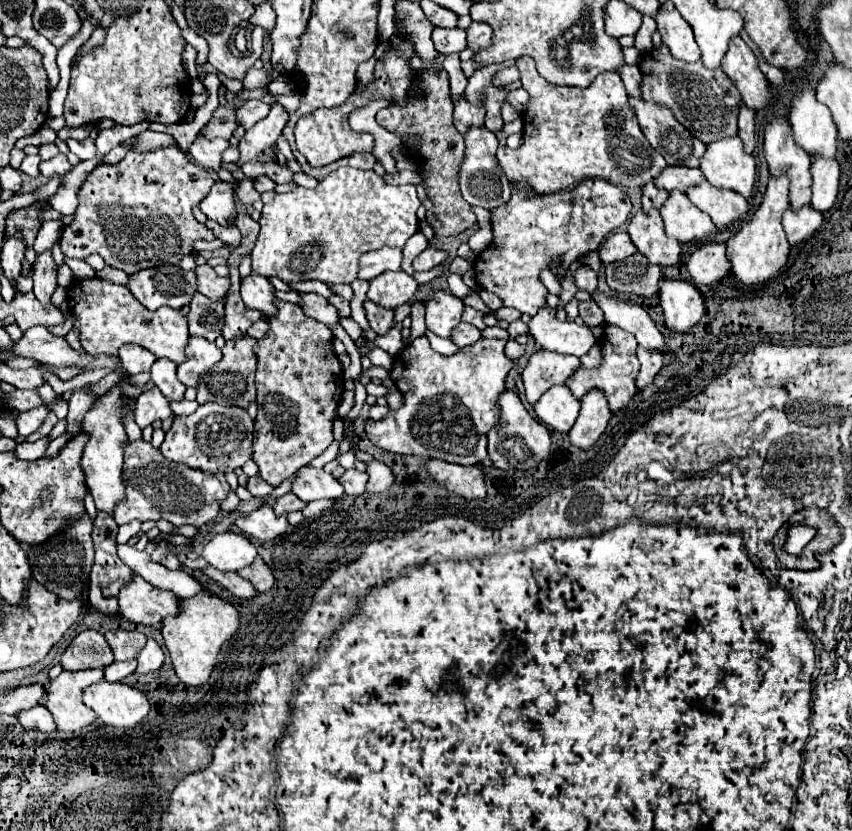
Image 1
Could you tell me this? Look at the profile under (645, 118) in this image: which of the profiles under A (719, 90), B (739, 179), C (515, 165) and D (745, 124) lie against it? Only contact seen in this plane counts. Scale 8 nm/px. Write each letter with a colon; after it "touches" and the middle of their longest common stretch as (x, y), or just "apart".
A: touches (676, 119)
B: touches (701, 156)
C: touches (644, 134)
D: apart

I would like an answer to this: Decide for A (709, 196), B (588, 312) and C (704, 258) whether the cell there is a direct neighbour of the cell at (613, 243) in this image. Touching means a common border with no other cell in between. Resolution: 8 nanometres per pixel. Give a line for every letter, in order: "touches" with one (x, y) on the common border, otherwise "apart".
A: apart
B: apart
C: apart

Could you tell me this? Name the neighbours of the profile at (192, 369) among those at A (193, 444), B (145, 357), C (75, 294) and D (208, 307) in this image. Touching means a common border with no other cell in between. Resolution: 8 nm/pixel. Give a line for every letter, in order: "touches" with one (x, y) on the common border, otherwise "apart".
A: apart
B: apart
C: touches (184, 351)
D: touches (203, 337)

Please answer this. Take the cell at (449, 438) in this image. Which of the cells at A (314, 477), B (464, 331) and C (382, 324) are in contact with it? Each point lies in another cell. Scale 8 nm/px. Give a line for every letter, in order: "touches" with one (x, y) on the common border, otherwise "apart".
A: apart
B: touches (472, 343)
C: apart

